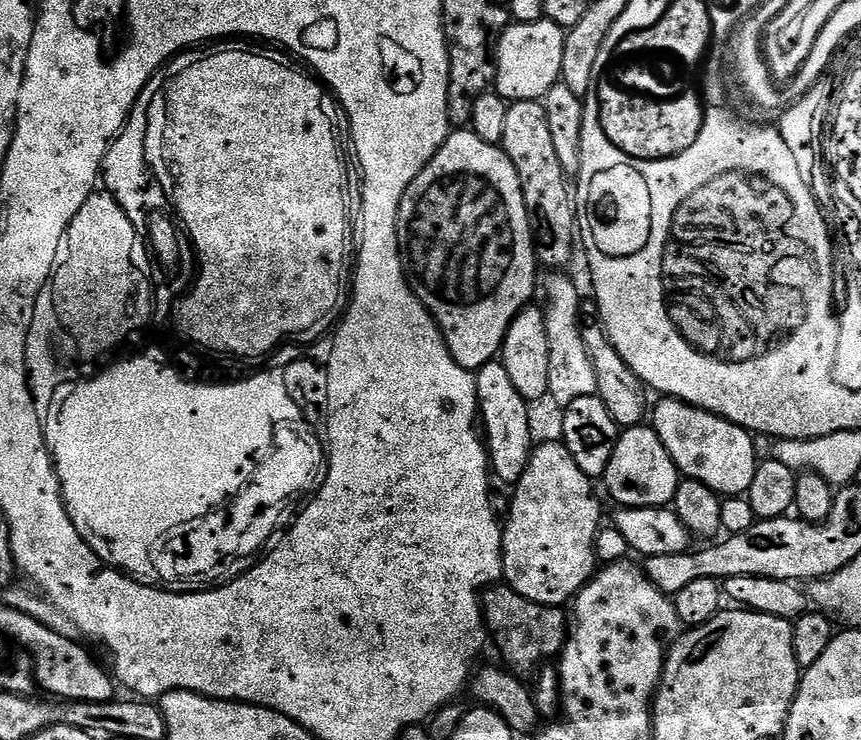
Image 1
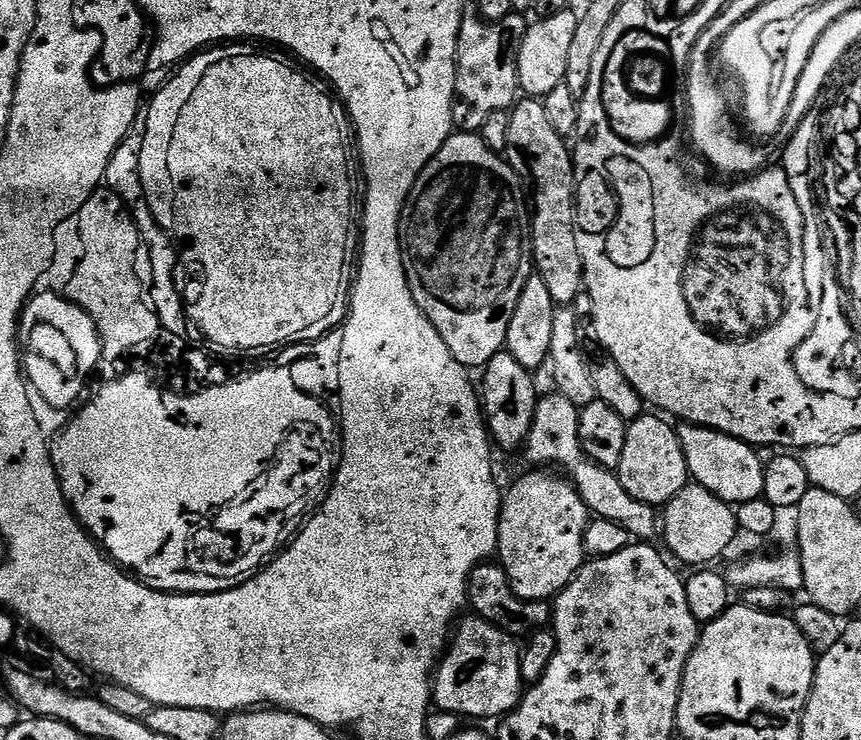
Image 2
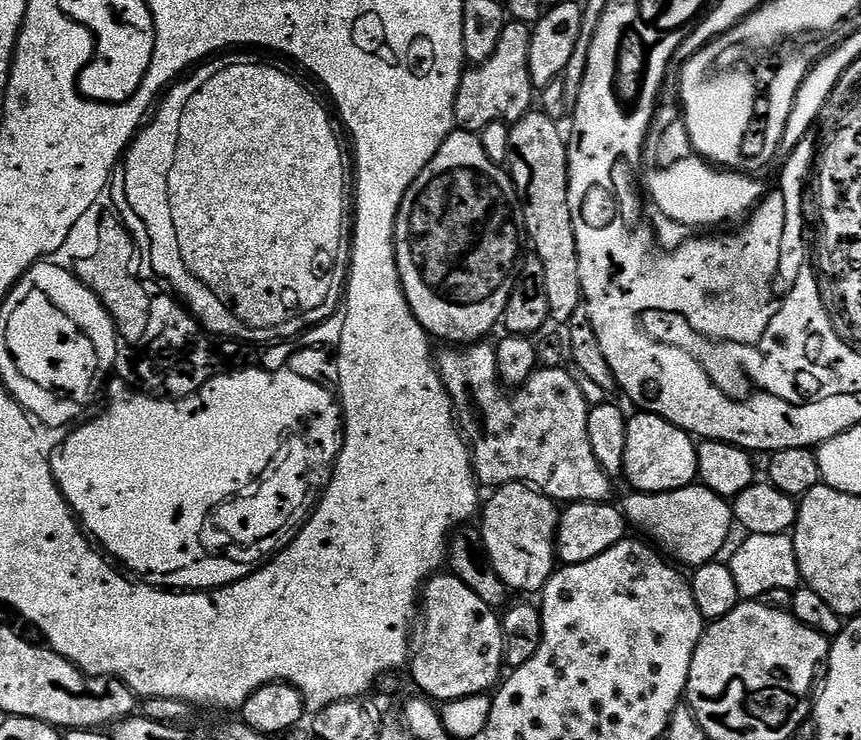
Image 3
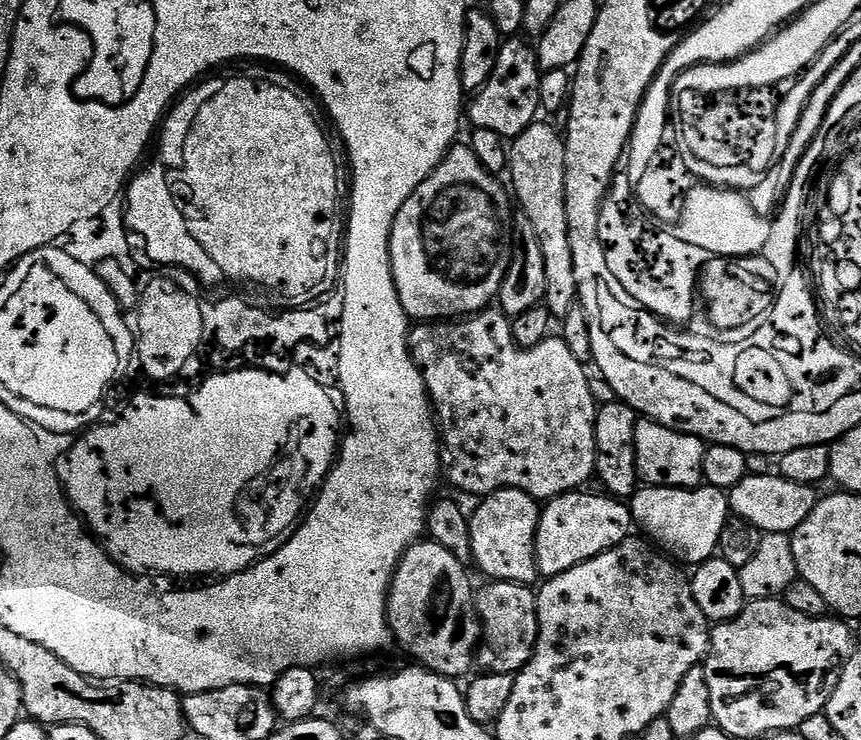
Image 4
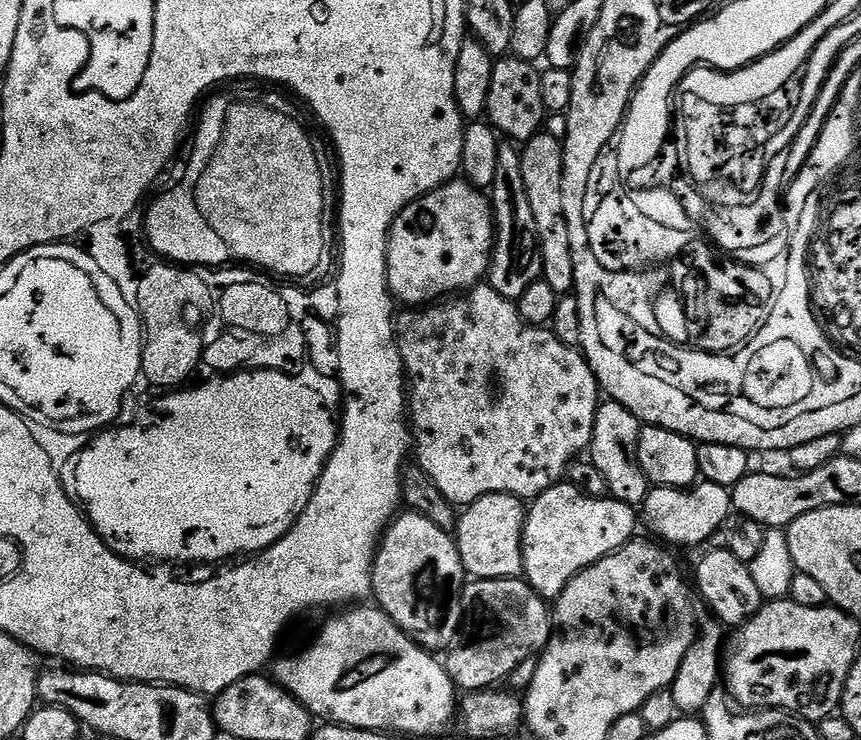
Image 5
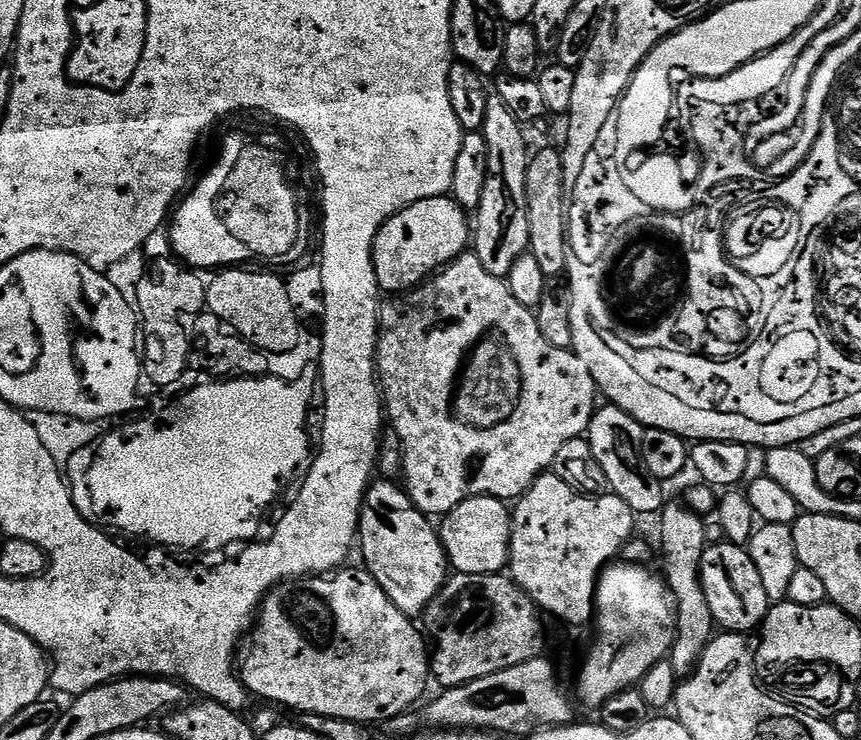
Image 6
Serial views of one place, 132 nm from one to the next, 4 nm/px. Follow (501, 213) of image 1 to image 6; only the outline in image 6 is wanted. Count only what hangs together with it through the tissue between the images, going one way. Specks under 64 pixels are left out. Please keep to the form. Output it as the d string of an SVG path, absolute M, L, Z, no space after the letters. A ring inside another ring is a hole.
M451 195L414 202L378 230L372 247L372 261L380 287L388 294L403 294L457 260L469 244L469 213Z

